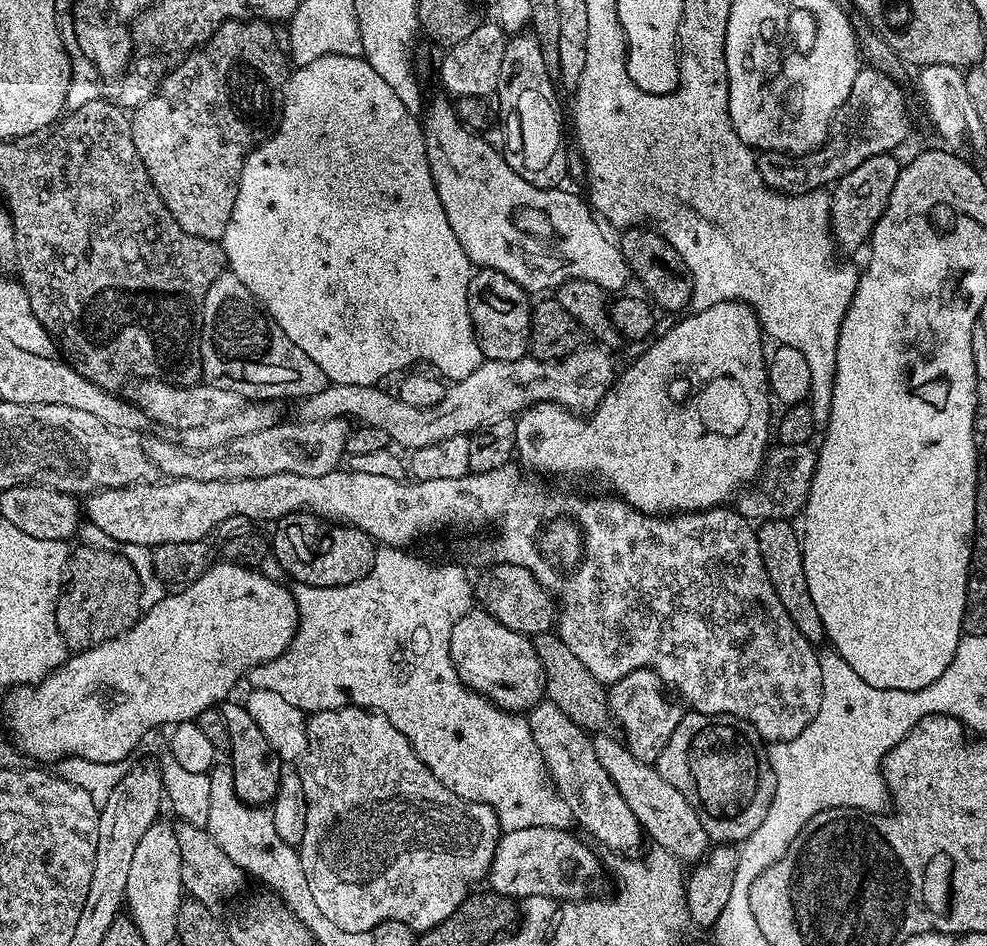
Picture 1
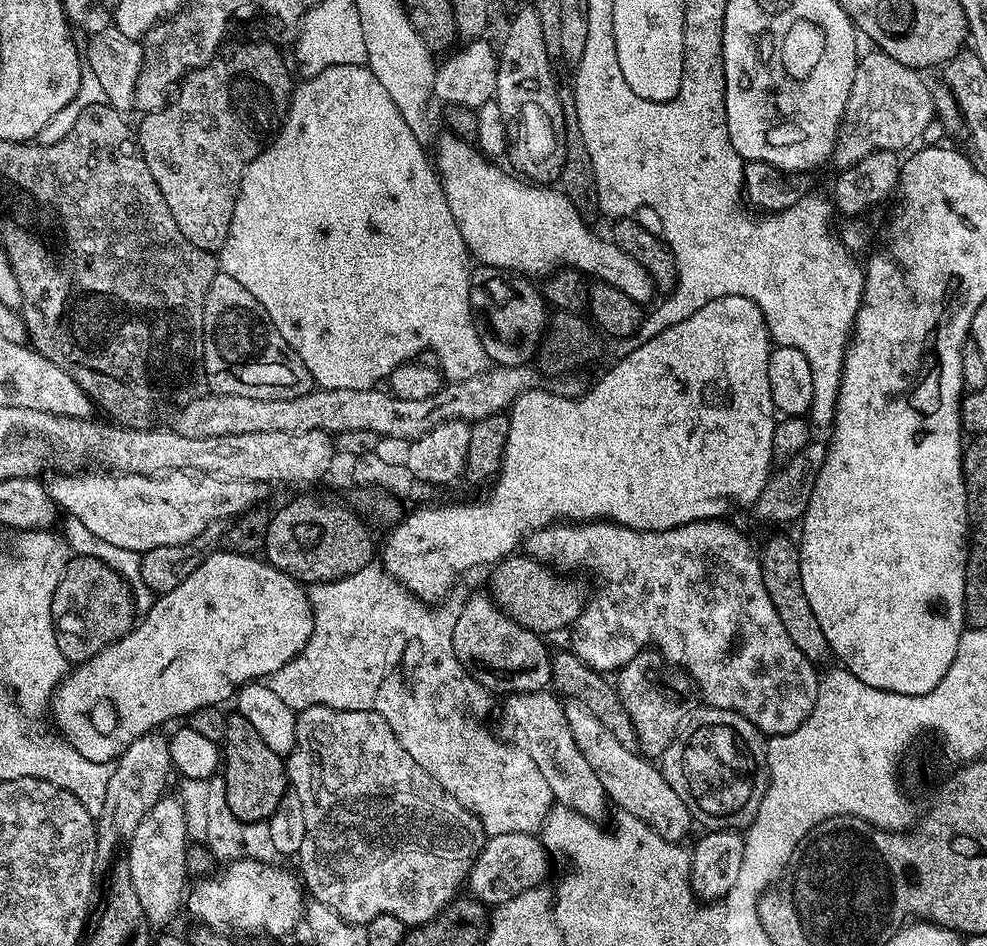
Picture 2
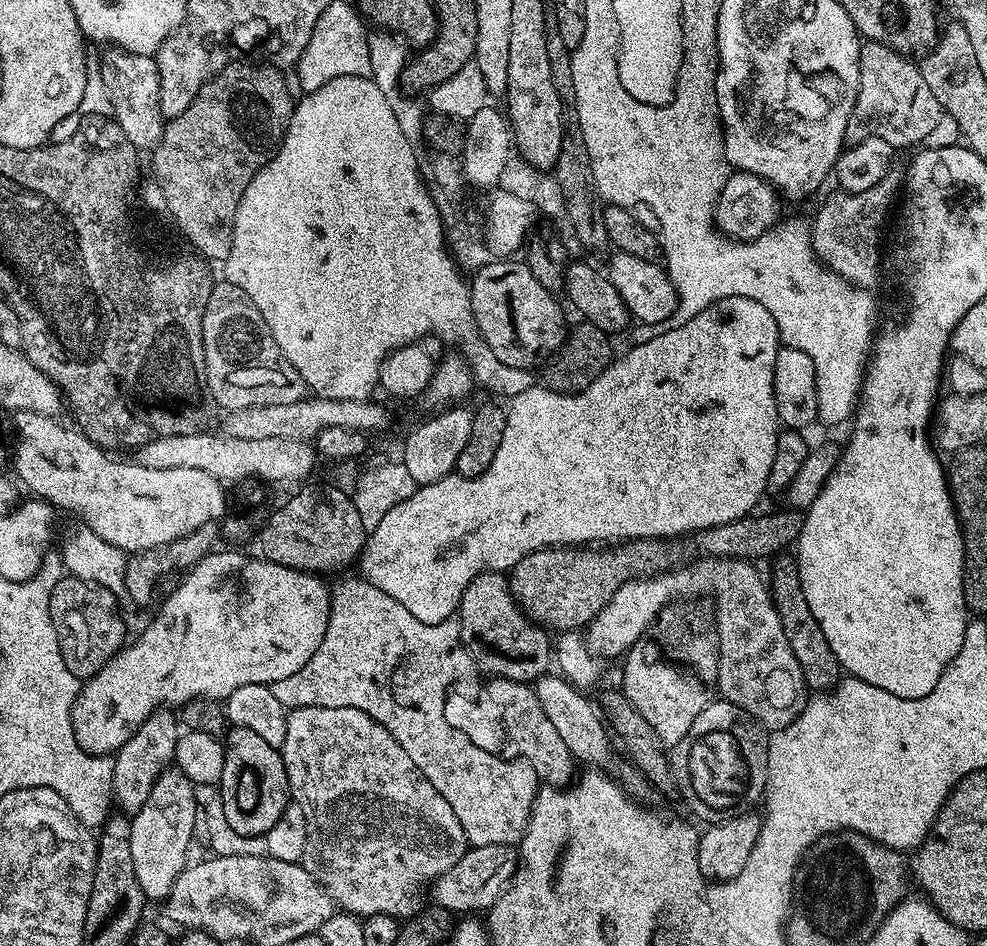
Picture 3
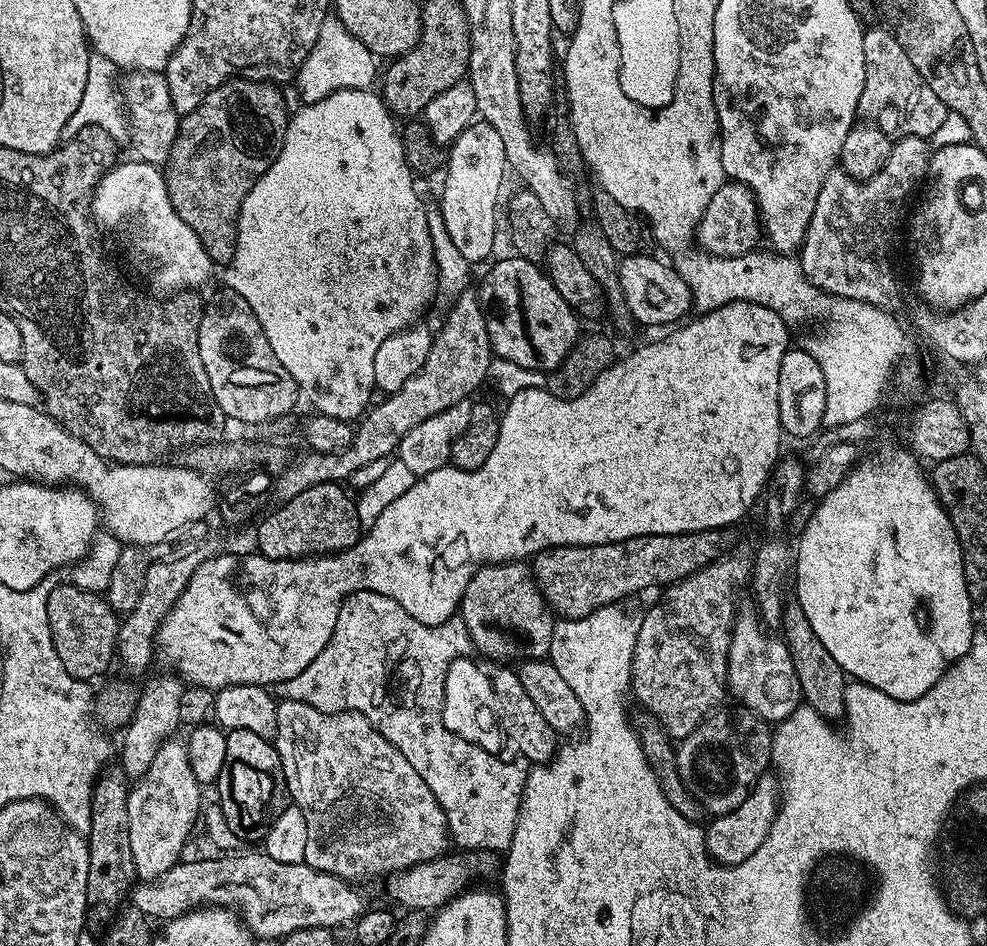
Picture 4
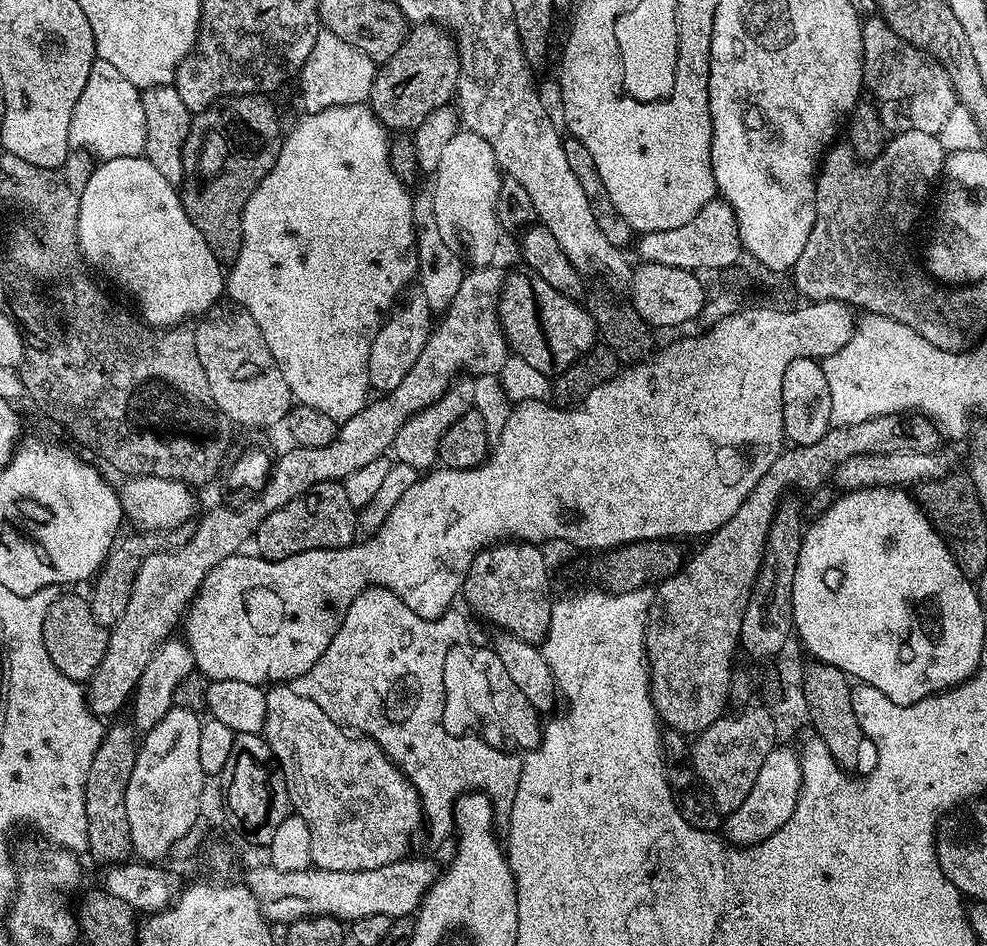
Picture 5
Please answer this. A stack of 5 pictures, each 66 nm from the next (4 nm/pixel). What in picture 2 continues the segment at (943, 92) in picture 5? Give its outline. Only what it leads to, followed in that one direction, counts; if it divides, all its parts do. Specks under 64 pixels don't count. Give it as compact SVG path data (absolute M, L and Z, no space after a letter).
M871 50L872 52L868 52L859 57L856 62L856 69L854 70L854 82L850 86L850 98L846 102L846 110L842 114L842 118L840 119L840 129L838 130L838 134L836 135L836 145L834 146L834 150L832 151L832 158L830 161L831 167L836 167L836 170L843 170L845 168L853 168L861 160L862 158L866 158L866 154L870 154L871 152L894 152L897 154L903 153L903 148L911 149L913 145L912 143L915 140L919 141L921 137L923 137L924 131L926 130L926 126L930 126L930 122L934 119L934 109L932 106L932 94L933 89L931 87L927 88L924 85L924 80L919 71L914 68L907 68L906 66L902 66L902 62L894 62L894 58L890 58L890 54L886 54L885 52L881 52L879 50Z

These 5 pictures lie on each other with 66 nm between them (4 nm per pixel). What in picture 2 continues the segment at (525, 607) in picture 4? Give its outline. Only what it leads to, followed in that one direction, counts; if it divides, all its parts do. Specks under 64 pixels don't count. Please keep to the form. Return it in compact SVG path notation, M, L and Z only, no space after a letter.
M487 591L476 592L469 600L463 601L458 622L454 622L454 654L474 679L489 693L504 692L543 692L549 687L552 678L552 656L539 635L524 629L500 609Z

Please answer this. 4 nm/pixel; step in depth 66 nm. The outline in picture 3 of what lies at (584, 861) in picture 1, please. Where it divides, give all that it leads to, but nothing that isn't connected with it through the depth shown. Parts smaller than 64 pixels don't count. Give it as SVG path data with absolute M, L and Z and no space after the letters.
M513 845L469 847L467 854L431 885L430 896L436 899L433 900L435 907L445 908L447 912L480 914L498 903L509 884L515 881L517 871L518 852Z

